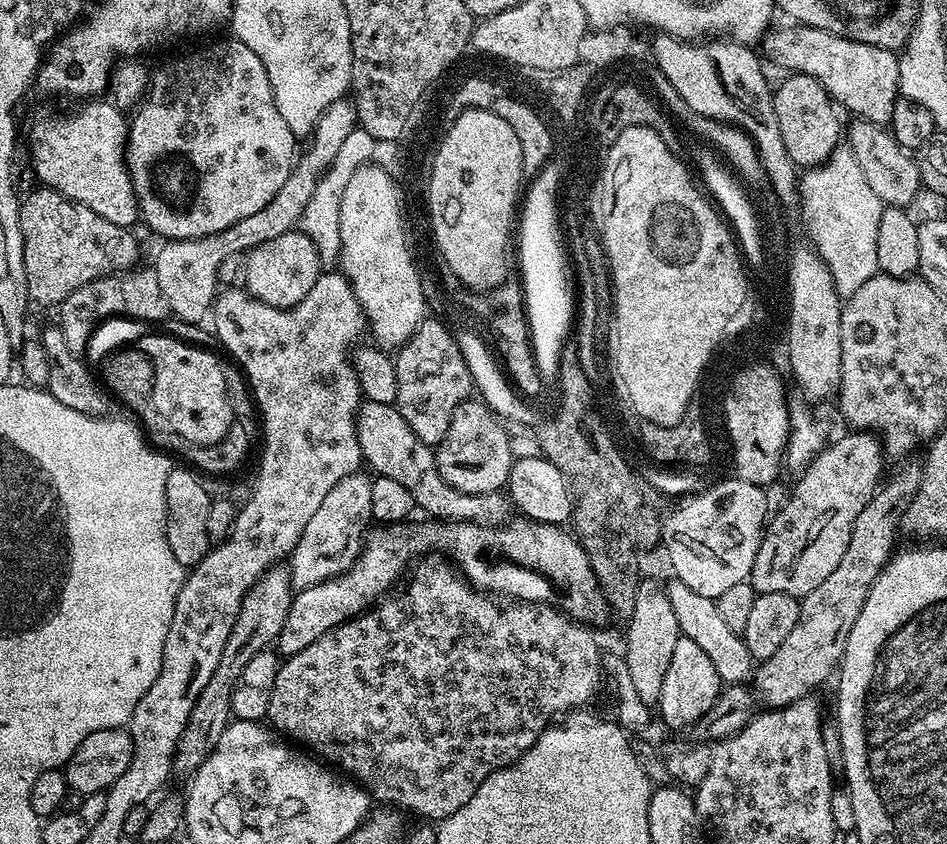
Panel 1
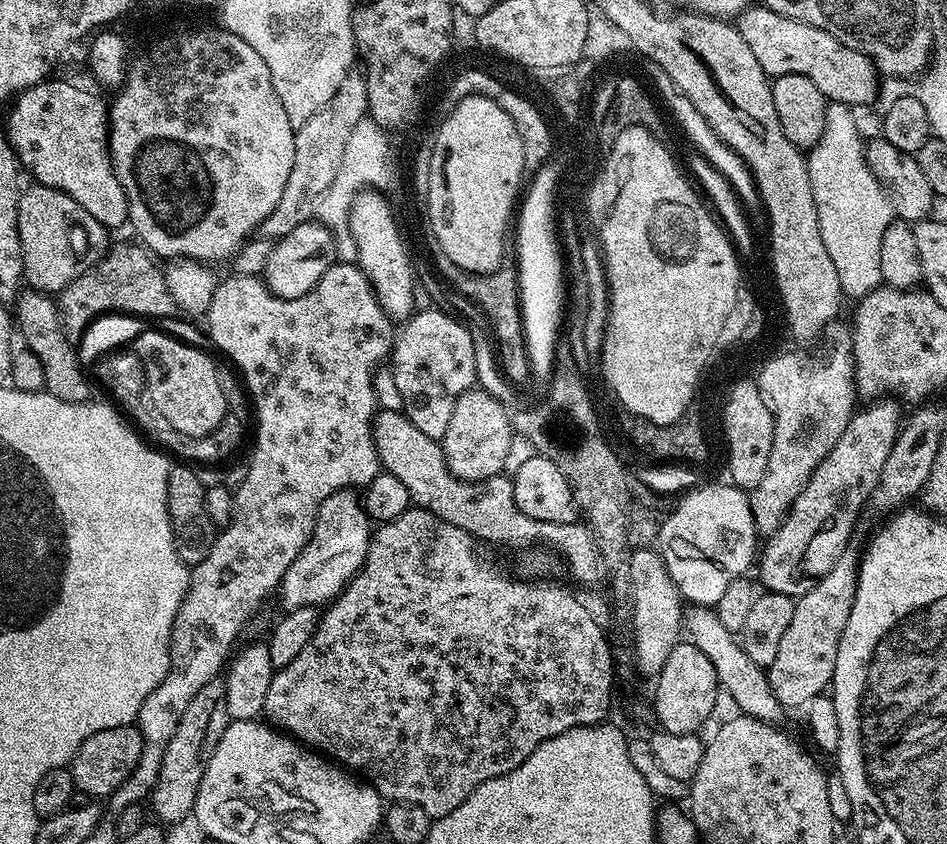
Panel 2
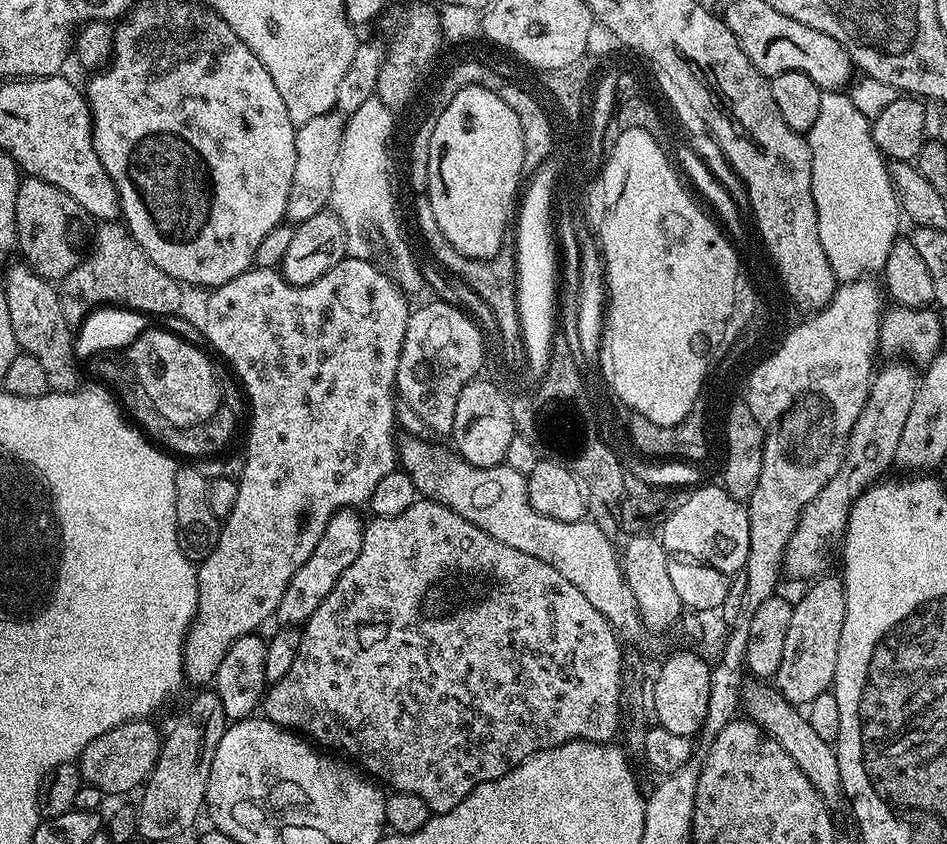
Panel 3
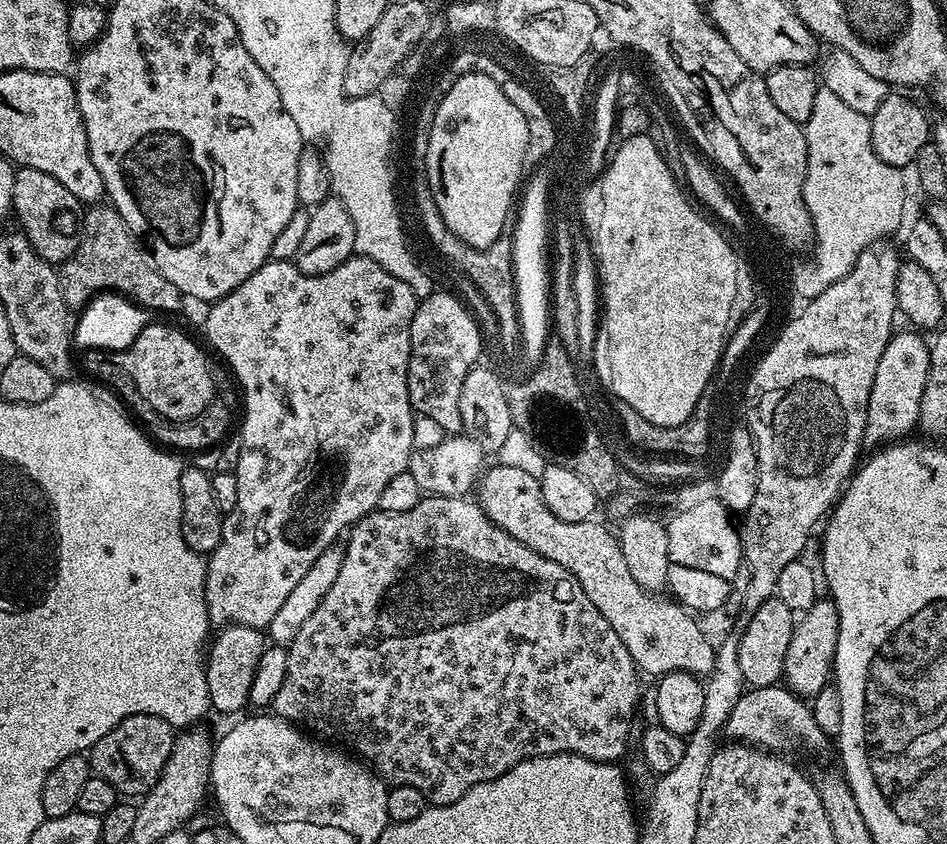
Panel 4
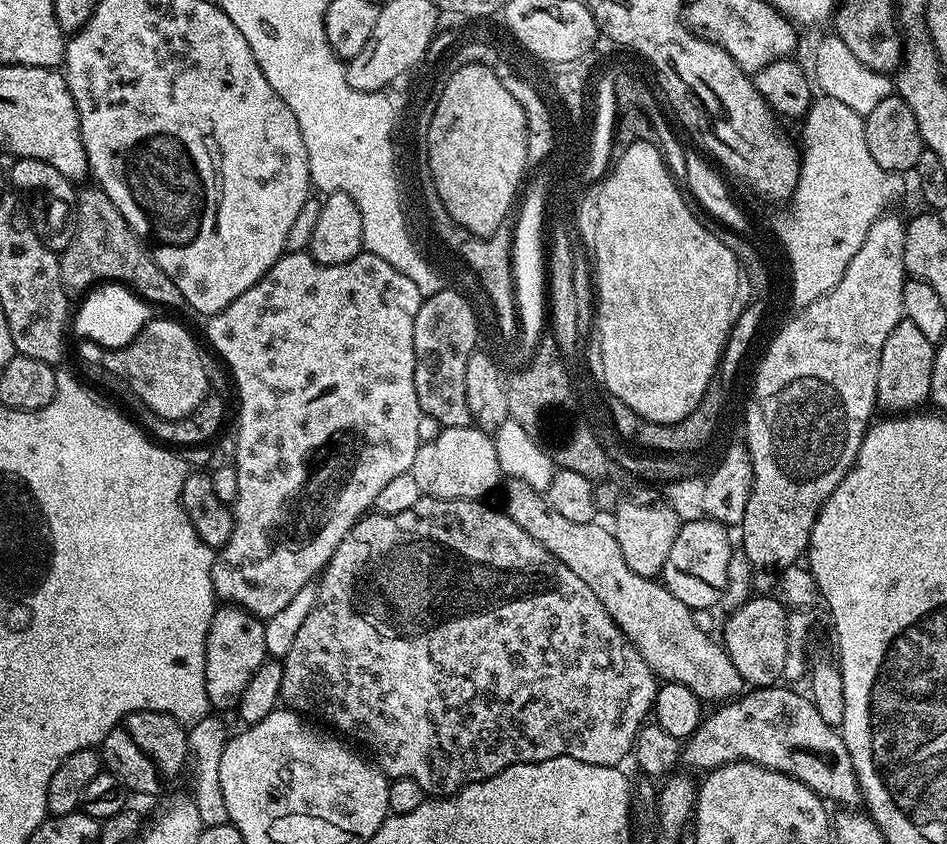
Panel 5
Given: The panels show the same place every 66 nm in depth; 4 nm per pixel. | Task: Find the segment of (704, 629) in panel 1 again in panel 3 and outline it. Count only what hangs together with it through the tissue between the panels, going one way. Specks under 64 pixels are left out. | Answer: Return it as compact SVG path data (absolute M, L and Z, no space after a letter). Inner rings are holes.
M756 678L749 679L749 681L749 684L747 681L740 690L743 711L748 711L745 712L747 719L754 721L767 736L773 736L778 742L778 746L782 746L782 750L786 750L786 754L790 754L790 758L794 758L794 762L798 762L798 770L802 770L802 774L806 774L806 778L810 778L814 790L818 790L818 794L823 798L827 808L837 810L836 808L841 807L843 809L846 801L844 787L840 781L835 747L829 741L822 739L810 727L810 722L806 722L799 707L791 704L775 686Z

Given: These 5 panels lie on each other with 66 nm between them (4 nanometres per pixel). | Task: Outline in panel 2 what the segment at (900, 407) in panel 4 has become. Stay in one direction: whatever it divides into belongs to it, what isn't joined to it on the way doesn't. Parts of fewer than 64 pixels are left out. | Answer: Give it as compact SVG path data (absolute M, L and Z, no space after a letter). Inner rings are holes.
M876 398L869 408L861 407L851 418L834 450L816 467L808 485L788 511L778 530L767 537L758 558L760 580L769 592L799 598L834 570L834 562L849 551L852 531L860 511L869 503L874 486L886 466L886 458L902 427L900 408L892 398Z

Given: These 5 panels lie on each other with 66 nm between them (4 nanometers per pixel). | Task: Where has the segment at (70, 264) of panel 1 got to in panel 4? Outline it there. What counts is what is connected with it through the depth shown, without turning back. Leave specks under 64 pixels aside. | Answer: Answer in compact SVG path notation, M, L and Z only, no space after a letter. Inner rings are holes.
M16 168L12 199L14 220L20 223L17 224L19 231L23 232L30 246L34 246L36 253L54 266L59 266L70 259L74 247L73 237L63 236L56 229L56 212L64 212L67 208L77 207L77 204L74 194L70 194L70 190L66 190L66 186L58 182L58 178L50 178L50 174L42 170Z

